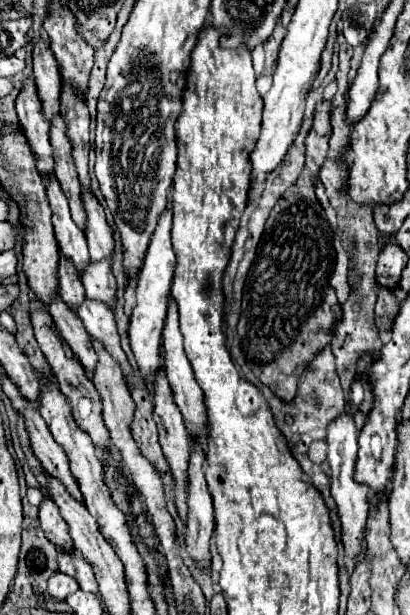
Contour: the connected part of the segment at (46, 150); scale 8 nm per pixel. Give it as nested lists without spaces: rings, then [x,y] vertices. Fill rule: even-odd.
[[[26,80],[24,90],[20,92],[20,96],[16,100],[16,112],[18,112],[20,124],[22,124],[22,132],[30,144],[32,152],[36,154],[36,168],[46,182],[46,178],[48,178],[46,174],[54,172],[52,146],[48,140],[50,124],[40,114],[40,100],[38,100],[36,86],[32,80]]]

